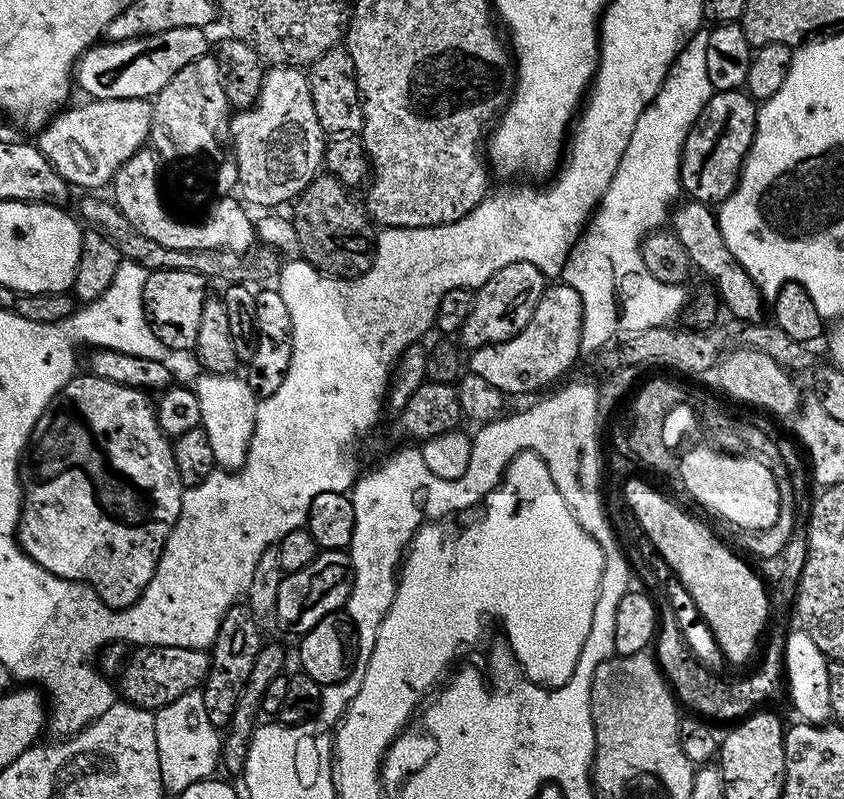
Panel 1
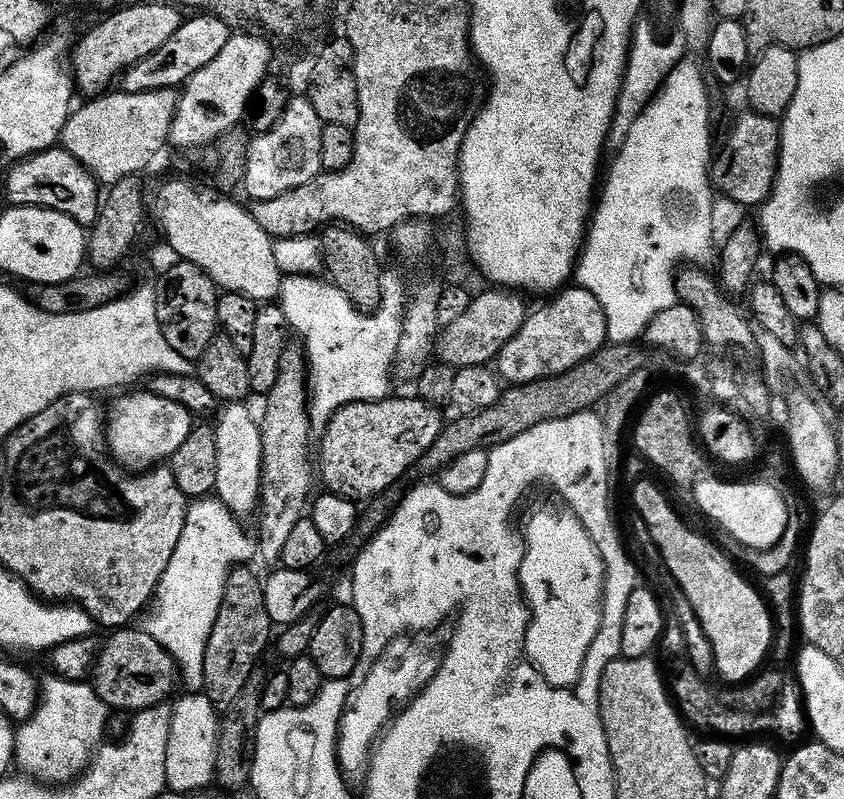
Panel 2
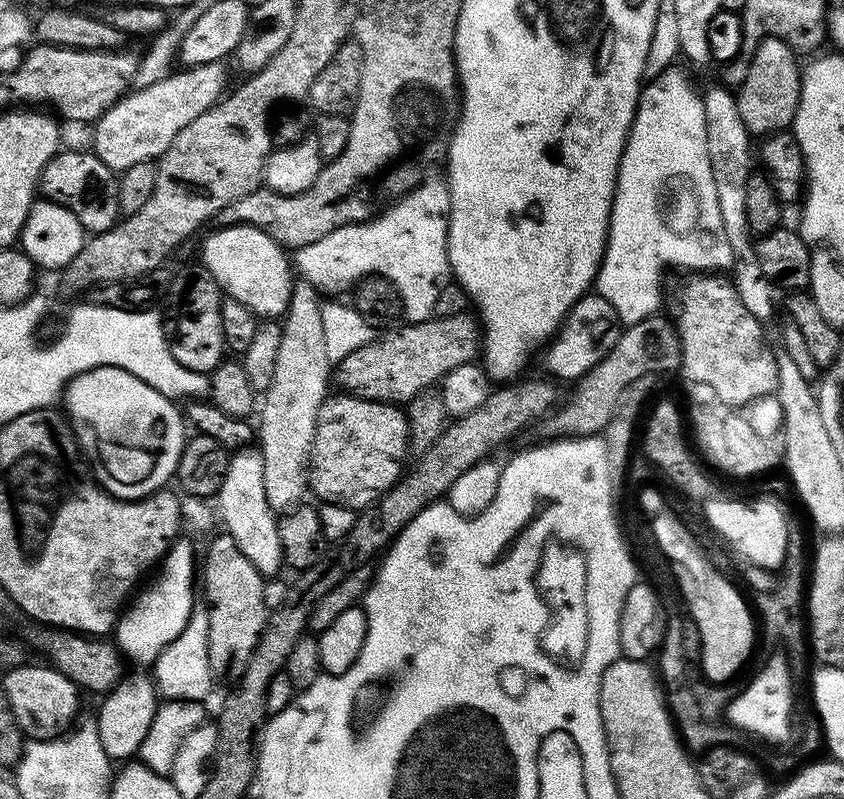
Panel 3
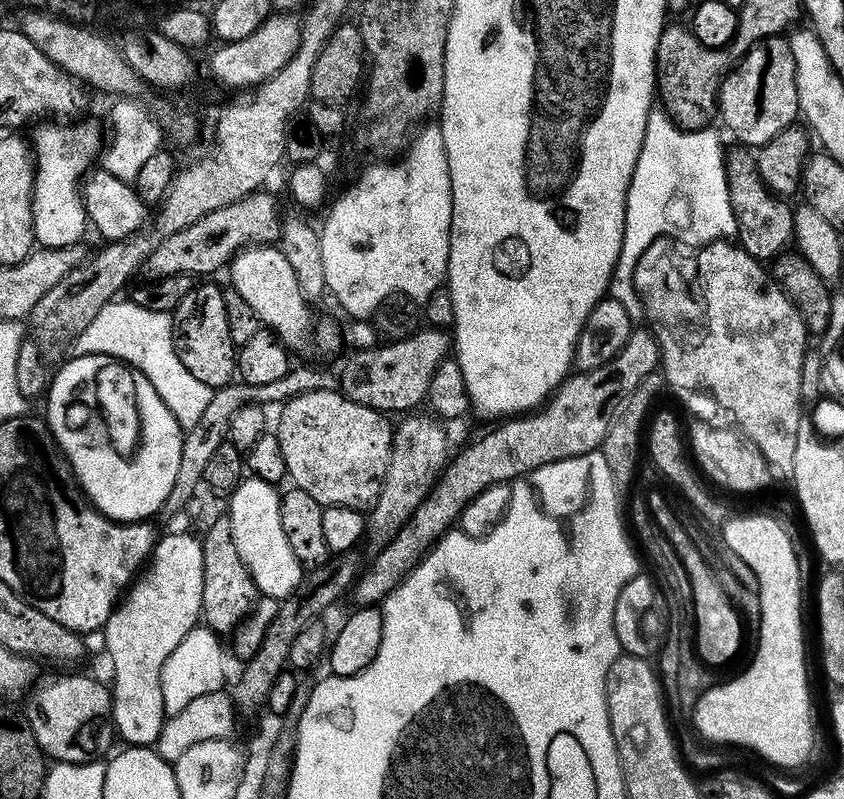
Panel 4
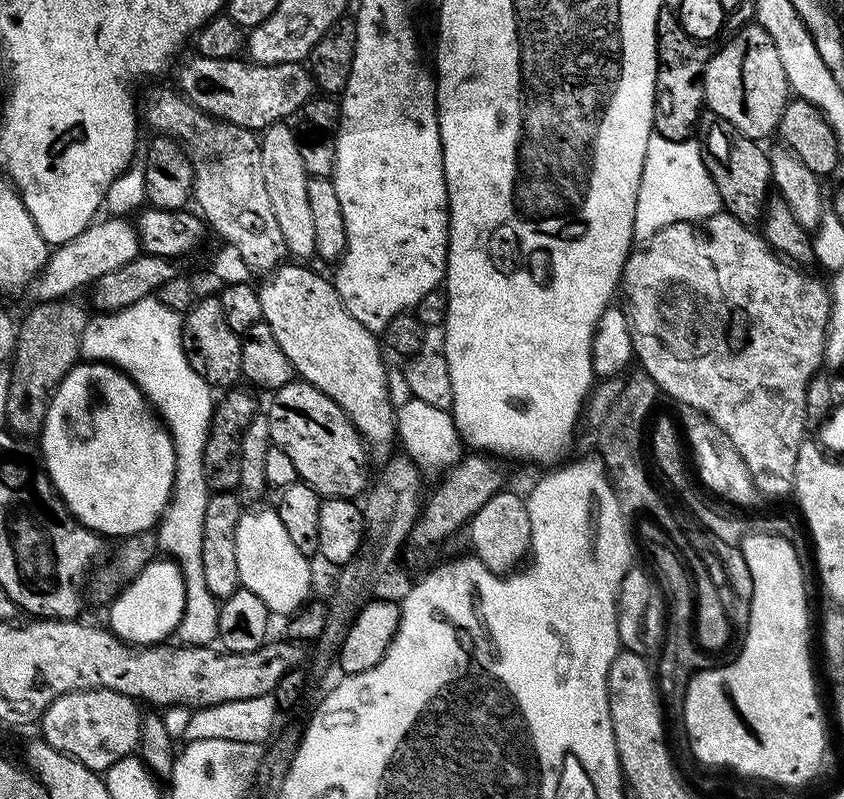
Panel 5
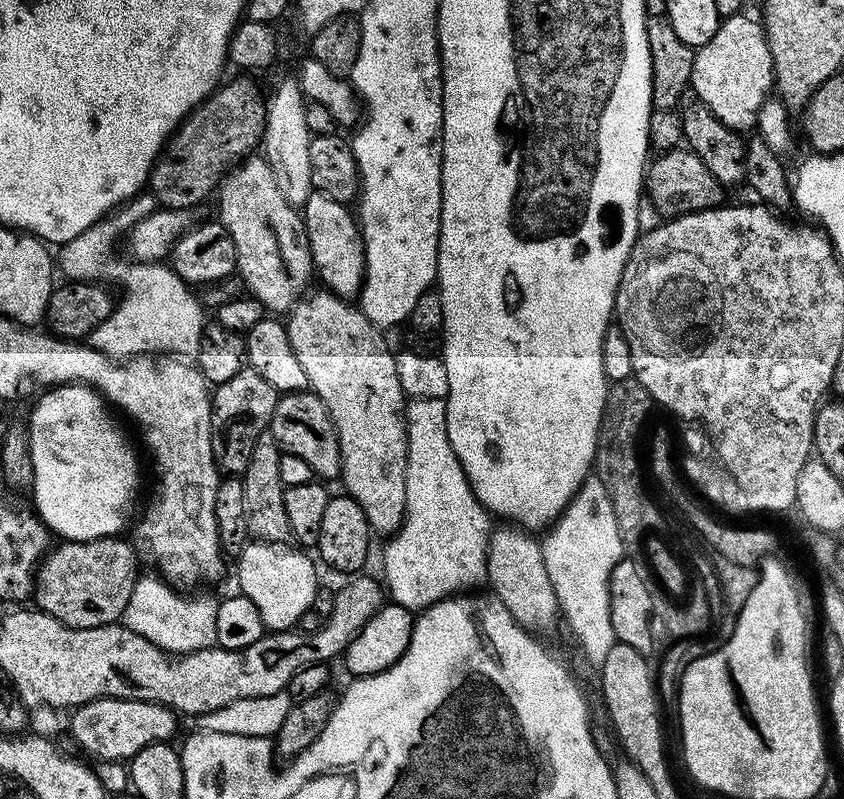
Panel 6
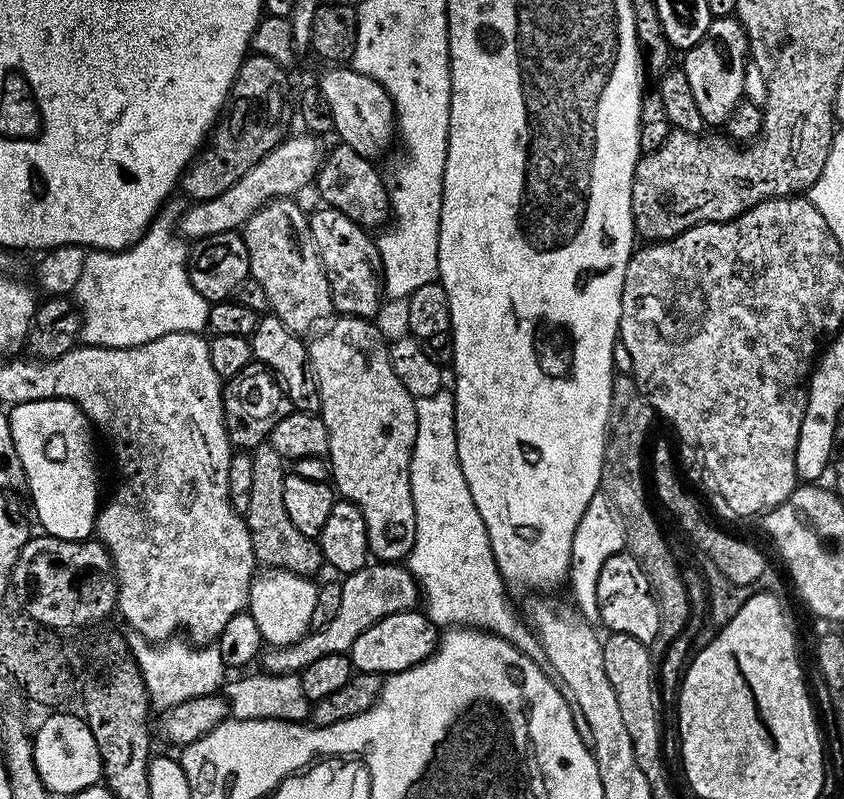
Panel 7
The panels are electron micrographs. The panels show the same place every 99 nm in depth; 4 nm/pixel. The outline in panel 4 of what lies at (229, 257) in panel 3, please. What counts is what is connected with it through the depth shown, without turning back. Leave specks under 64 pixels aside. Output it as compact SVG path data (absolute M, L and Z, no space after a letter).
M251 246L236 253L230 261L231 287L258 314L261 325L267 326L284 341L285 345L300 344L312 328L310 301L300 292L294 269L276 246Z

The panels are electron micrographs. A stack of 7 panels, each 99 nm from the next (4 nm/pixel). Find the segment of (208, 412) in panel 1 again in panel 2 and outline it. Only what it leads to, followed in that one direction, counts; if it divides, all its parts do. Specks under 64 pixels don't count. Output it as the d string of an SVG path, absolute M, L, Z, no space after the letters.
M244 402L225 403L214 420L218 446L218 474L214 496L234 514L255 513L260 499L260 472L263 466L262 438L259 423L255 419L252 421L252 412L246 405L247 403Z

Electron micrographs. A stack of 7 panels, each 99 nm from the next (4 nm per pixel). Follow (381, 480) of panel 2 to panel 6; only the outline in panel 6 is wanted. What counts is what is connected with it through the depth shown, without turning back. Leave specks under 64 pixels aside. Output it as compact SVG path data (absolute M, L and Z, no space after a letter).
M305 390L281 395L272 415L270 431L284 452L294 454L309 464L313 477L340 476L340 443L336 440L336 427L322 398L318 398L315 392Z

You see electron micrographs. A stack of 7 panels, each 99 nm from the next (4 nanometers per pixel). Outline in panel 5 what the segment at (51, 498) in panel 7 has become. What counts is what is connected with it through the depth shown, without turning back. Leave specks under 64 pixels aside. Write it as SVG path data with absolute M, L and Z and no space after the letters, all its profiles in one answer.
M80 362L64 375L64 380L58 385L56 393L52 396L48 413L44 419L44 430L38 437L40 448L44 451L43 467L46 469L48 477L52 479L52 484L56 487L56 492L63 500L64 505L81 524L85 524L104 538L109 538L108 536L127 538L157 527L158 521L169 504L172 483L175 480L175 446L173 441L169 429L154 415L147 396L141 392L140 387L134 383L127 372L121 372L119 368L103 362Z

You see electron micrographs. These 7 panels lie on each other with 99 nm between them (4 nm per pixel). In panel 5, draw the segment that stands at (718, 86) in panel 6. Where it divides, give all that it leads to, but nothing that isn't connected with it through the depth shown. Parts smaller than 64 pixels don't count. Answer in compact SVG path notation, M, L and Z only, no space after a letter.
M747 23L740 31L729 35L729 40L708 57L702 77L707 111L718 114L751 140L763 141L763 136L777 131L784 108L790 101L786 70L778 59L774 38L766 34L761 24Z

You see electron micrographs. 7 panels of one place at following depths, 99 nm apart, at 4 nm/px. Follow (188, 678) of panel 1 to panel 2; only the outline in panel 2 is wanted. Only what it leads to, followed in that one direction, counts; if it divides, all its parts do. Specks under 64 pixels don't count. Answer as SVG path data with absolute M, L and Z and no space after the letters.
M125 626L107 633L108 641L105 639L100 645L100 654L96 658L96 664L90 673L90 683L98 698L109 710L121 708L127 714L141 712L144 708L153 708L156 704L165 703L172 692L172 687L178 684L178 669L171 654L156 641L143 627Z

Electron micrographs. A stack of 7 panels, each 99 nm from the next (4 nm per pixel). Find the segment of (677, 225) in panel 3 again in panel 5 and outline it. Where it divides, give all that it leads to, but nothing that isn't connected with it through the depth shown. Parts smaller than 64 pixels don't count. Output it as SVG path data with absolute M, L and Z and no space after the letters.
M657 134L652 135L646 146L646 158L642 178L638 186L638 202L634 210L633 237L647 238L660 232L671 224L687 224L689 222L703 222L709 220L717 212L721 211L720 195L714 186L714 178L704 165L704 153L695 139L684 141L671 141Z

